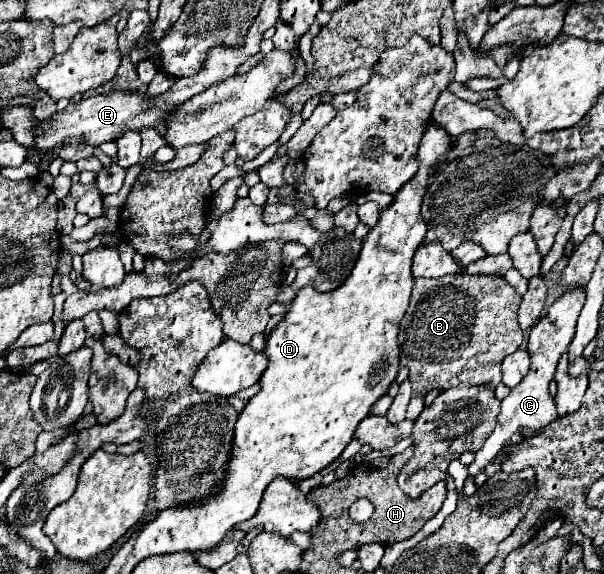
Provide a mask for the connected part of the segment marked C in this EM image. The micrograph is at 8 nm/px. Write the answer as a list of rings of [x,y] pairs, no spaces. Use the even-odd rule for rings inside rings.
[[[572,289],[566,291],[554,305],[550,305],[548,315],[544,319],[540,319],[528,337],[528,353],[530,353],[530,371],[528,375],[508,393],[508,397],[502,401],[500,405],[500,415],[498,415],[498,423],[496,429],[490,433],[490,437],[486,439],[486,443],[482,445],[480,451],[476,451],[474,455],[474,463],[468,465],[468,477],[476,477],[488,463],[492,463],[496,459],[496,455],[500,453],[500,449],[508,443],[508,439],[518,433],[520,429],[528,429],[528,431],[538,431],[544,429],[546,425],[550,425],[557,417],[557,410],[553,397],[548,393],[548,383],[554,379],[554,371],[558,365],[560,355],[566,351],[568,343],[574,337],[574,327],[576,327],[576,319],[580,315],[584,303],[584,291],[582,289]]]

